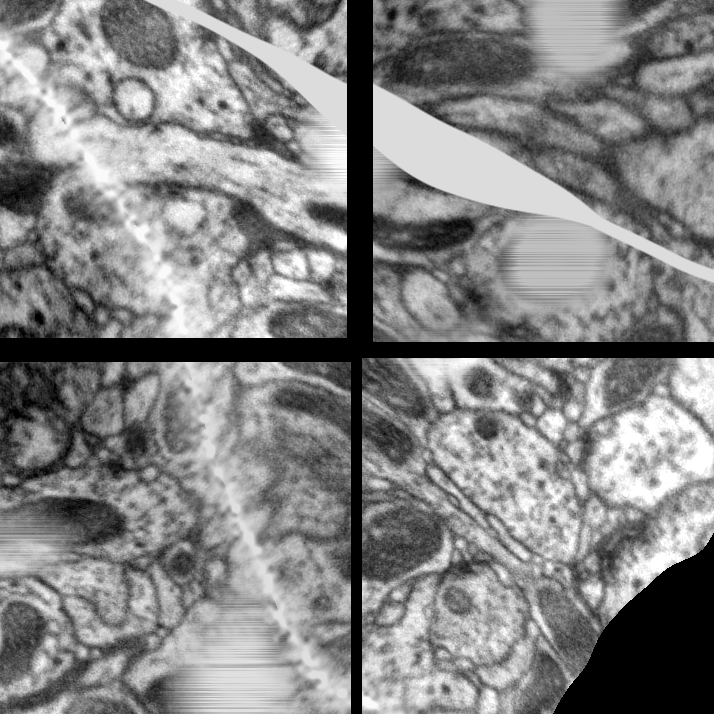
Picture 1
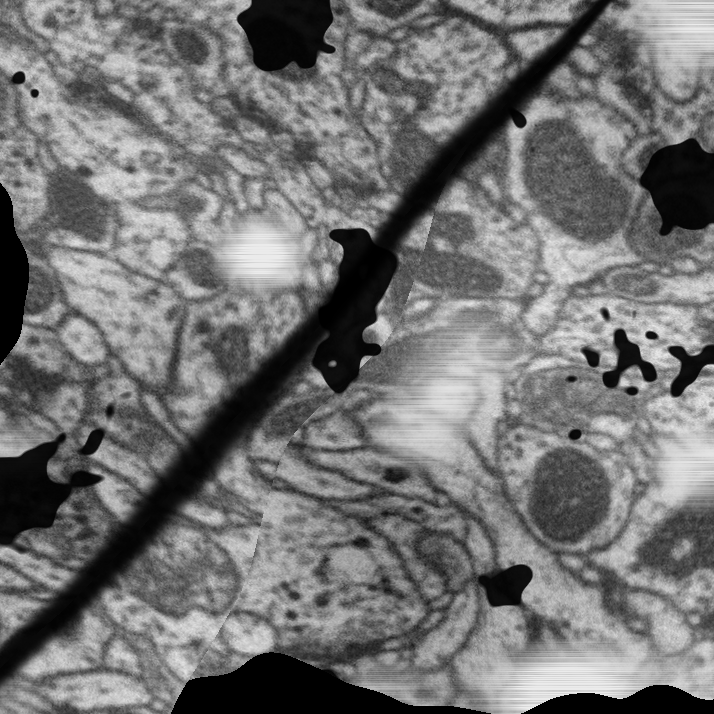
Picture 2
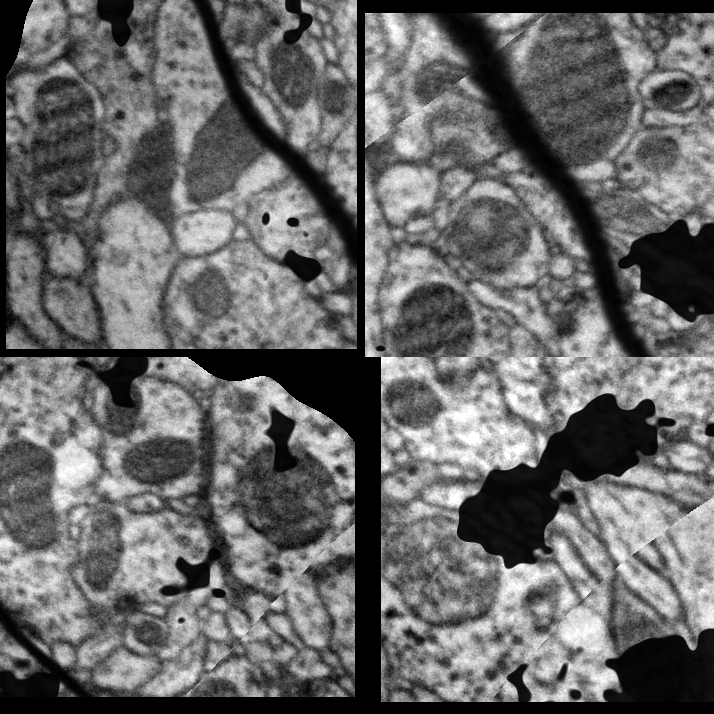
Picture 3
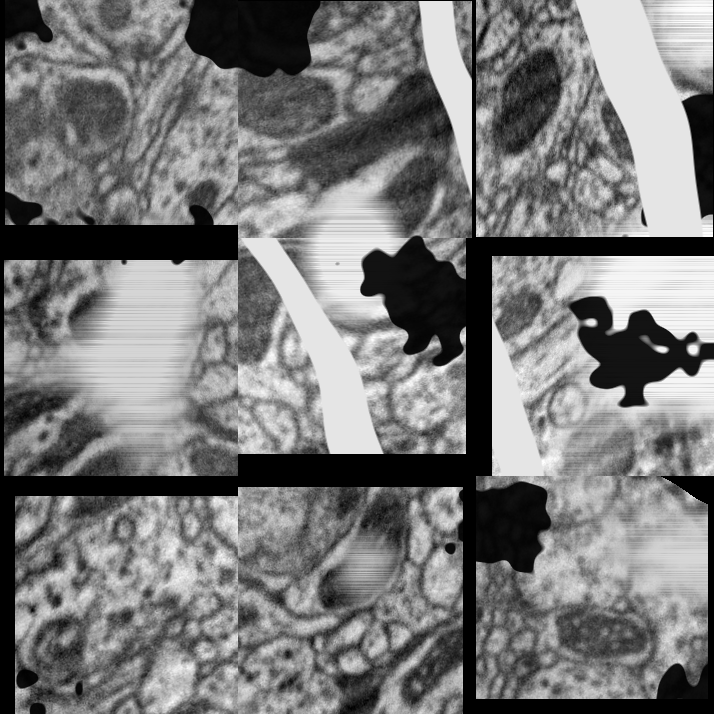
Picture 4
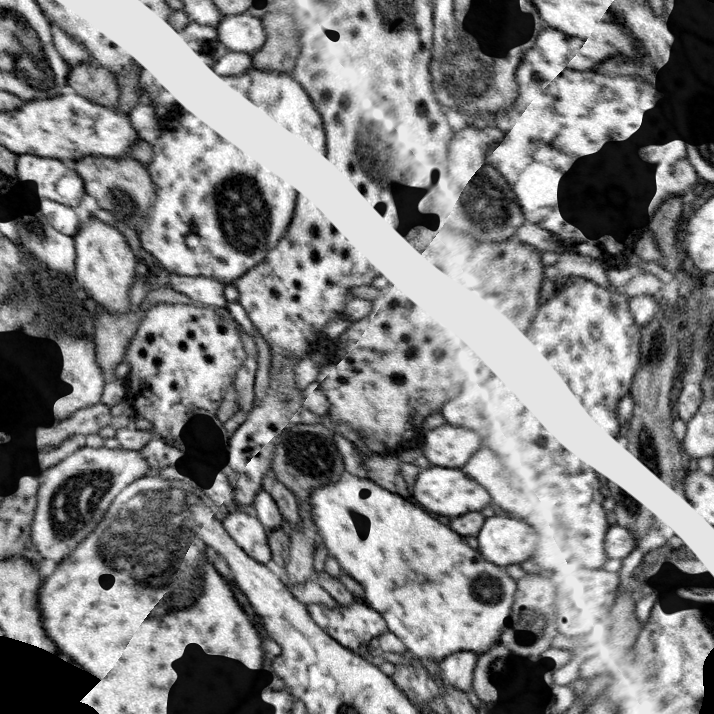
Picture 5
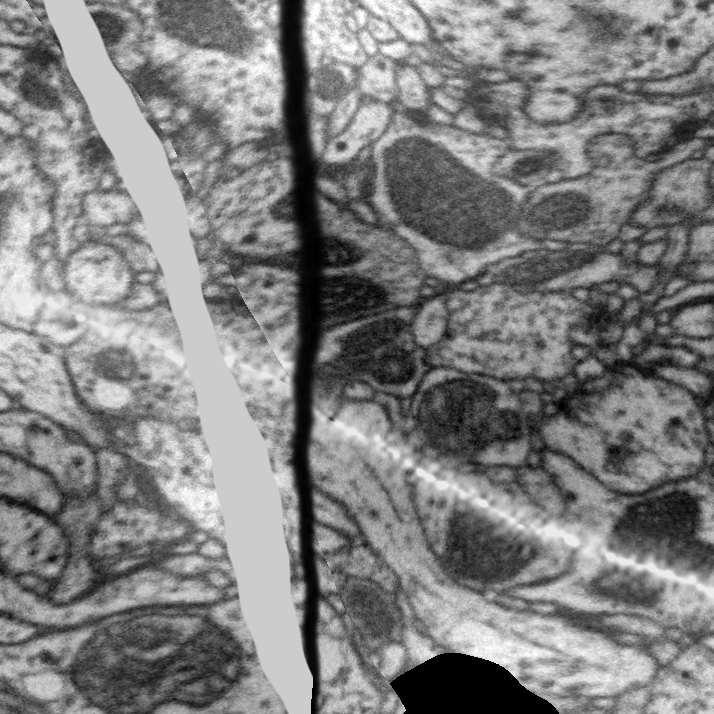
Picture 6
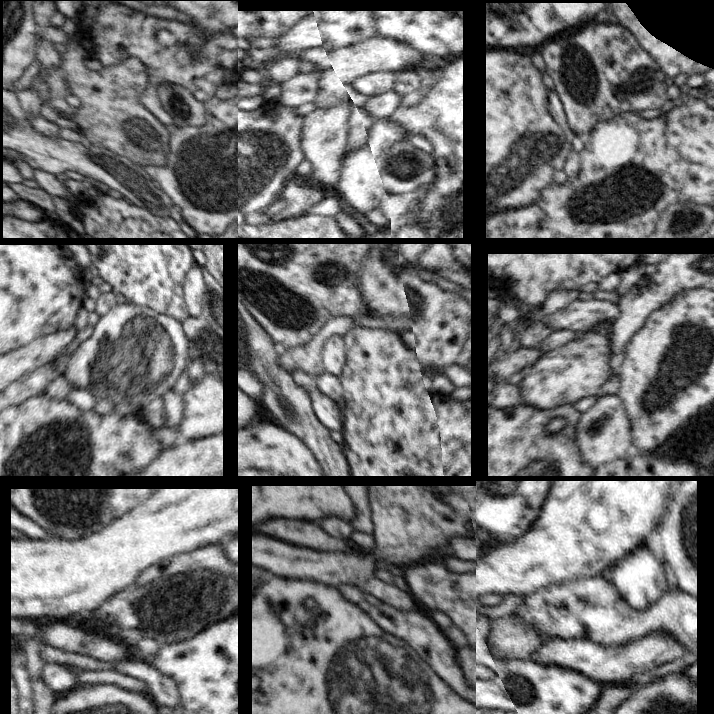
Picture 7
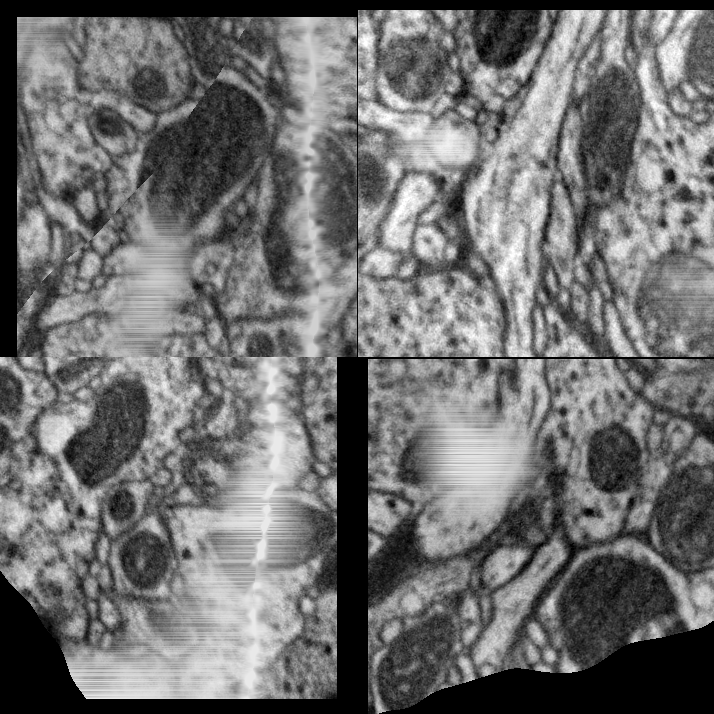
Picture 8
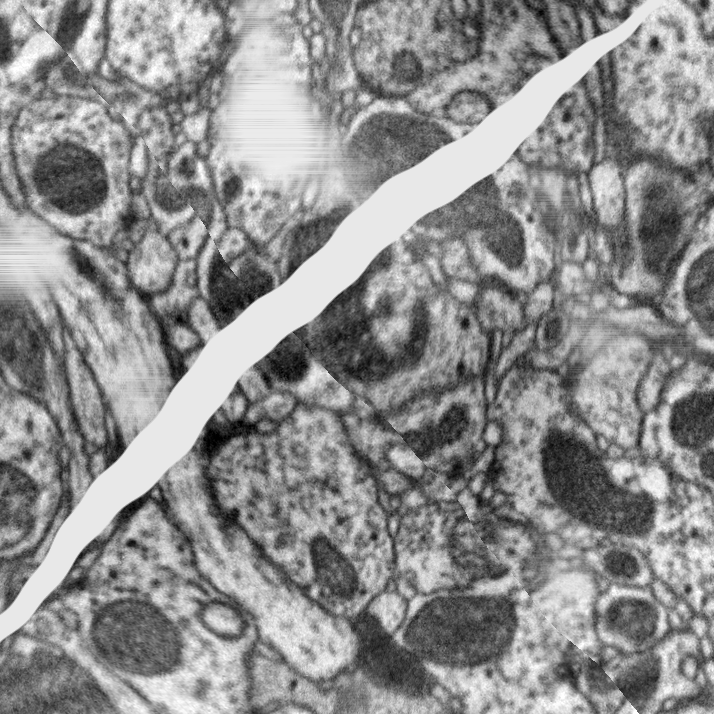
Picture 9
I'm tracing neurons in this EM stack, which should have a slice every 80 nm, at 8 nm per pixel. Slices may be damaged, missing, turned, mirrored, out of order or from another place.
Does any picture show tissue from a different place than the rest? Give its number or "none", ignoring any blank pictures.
5

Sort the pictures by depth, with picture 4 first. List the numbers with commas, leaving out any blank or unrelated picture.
4, 1, 9, 8, 3, 7, 6, 2

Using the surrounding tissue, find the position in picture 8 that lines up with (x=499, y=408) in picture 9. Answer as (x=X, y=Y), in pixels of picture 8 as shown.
(x=210, y=354)

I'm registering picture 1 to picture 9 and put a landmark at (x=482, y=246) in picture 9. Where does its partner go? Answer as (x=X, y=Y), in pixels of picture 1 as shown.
(x=306, y=539)

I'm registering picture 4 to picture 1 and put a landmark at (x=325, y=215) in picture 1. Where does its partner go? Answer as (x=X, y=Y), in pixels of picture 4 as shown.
(x=428, y=673)

